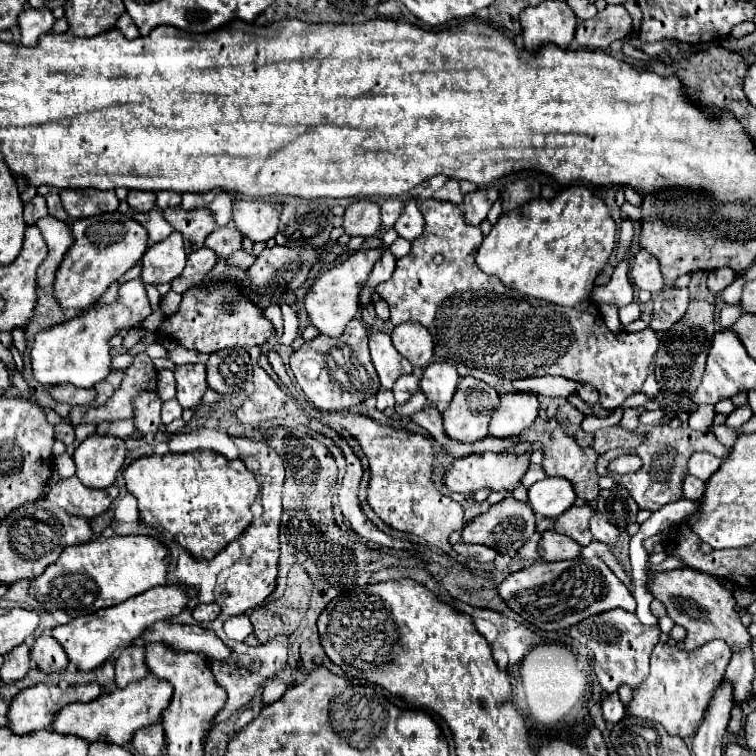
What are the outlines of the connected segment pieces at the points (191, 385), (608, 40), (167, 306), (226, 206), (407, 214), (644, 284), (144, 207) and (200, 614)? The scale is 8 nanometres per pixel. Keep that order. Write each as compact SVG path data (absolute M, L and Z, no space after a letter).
M189 363L175 367L175 381L177 381L177 401L183 409L193 409L199 405L207 381L205 381L205 365L203 363Z
M607 5L593 19L579 21L575 41L589 51L607 51L615 39L631 31L631 15L623 5Z
M169 291L169 293L161 299L161 309L163 309L163 313L169 317L169 315L173 315L173 313L177 311L179 303L181 303L181 295Z
M221 191L213 199L213 203L209 205L209 209L211 209L211 213L213 213L213 217L215 217L215 221L217 221L219 227L227 225L231 221L231 195L225 193L225 191Z
M415 199L405 201L405 211L397 219L395 231L399 233L399 237L403 237L411 243L423 233L423 217L421 217L421 211L419 211Z
M641 249L633 257L629 277L637 289L645 289L651 293L661 293L661 289L665 289L663 275L659 271L659 261L651 253L647 253L645 249Z
M129 191L127 195L127 203L133 211L151 211L155 207L155 193L137 193L137 191Z
M199 603L195 609L193 609L193 617L195 617L195 621L213 621L215 617L219 615L219 607L215 605L215 603L209 603L209 605L205 605L205 603Z

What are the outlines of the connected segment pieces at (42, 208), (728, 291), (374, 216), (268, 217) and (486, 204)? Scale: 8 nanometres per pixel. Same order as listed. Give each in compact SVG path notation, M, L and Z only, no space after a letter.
M37 193L27 205L25 205L25 213L23 213L23 219L27 225L35 225L41 217L47 215L47 205L45 205L45 199Z
M737 277L729 287L723 289L723 301L729 305L738 305L741 301L743 285L745 285L745 279Z
M361 199L361 201L353 201L345 209L343 229L347 235L369 237L379 227L381 227L381 217L379 217L379 205L377 203L369 201L369 199Z
M233 201L233 221L243 237L249 237L253 243L269 241L277 235L281 209L271 201Z
M493 187L479 189L479 191L475 191L475 193L465 195L465 201L463 201L463 205L461 205L463 211L465 211L465 221L467 221L469 225L479 225L479 223L487 217L491 205L493 205L497 199L499 199L499 193L497 193L497 189L493 189Z

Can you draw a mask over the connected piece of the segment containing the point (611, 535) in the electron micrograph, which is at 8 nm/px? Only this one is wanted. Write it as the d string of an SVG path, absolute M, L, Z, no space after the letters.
M595 513L591 517L591 533L595 537L595 541L601 541L601 543L615 543L619 539L619 529L615 525L611 525L609 521L605 521L599 513Z

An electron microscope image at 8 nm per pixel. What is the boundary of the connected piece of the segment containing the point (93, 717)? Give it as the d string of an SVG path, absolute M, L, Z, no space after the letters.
M149 673L145 679L129 683L129 687L125 689L113 689L111 693L103 693L95 701L65 705L63 709L57 711L57 717L53 719L53 729L61 735L83 737L89 743L105 741L105 743L123 745L131 741L137 729L161 721L161 713L169 705L171 695L173 695L173 687L167 681L161 681Z

